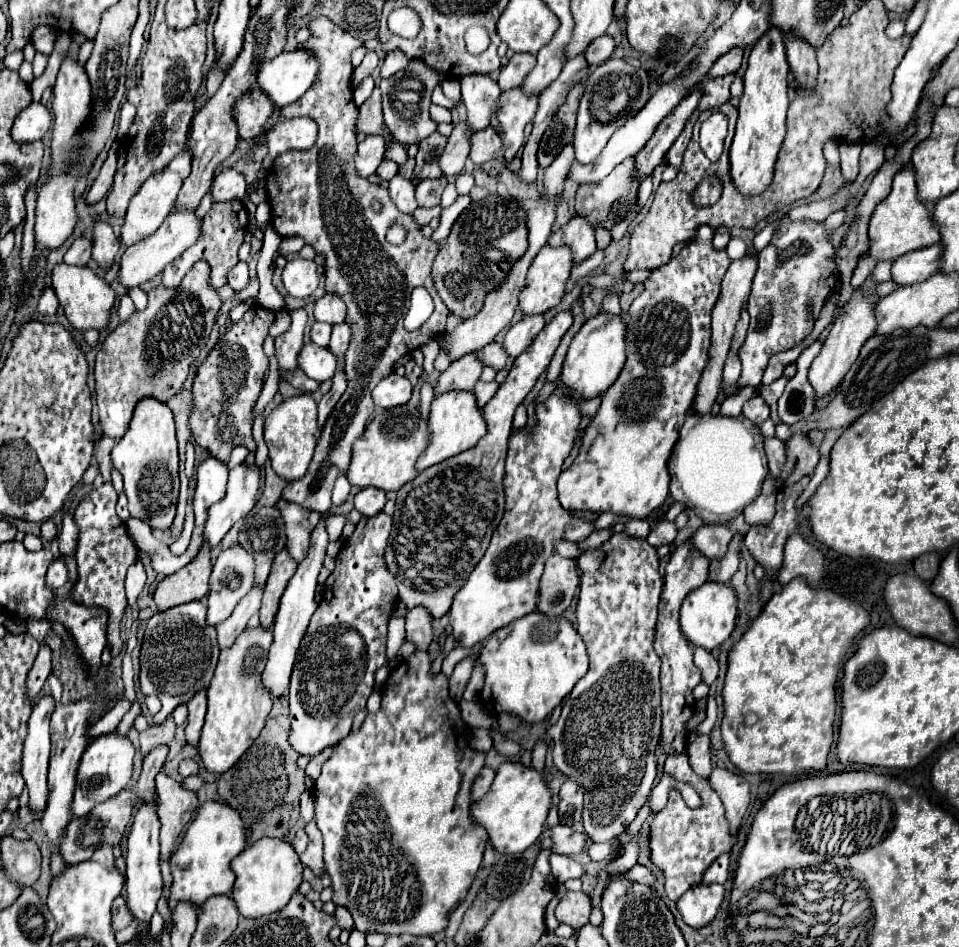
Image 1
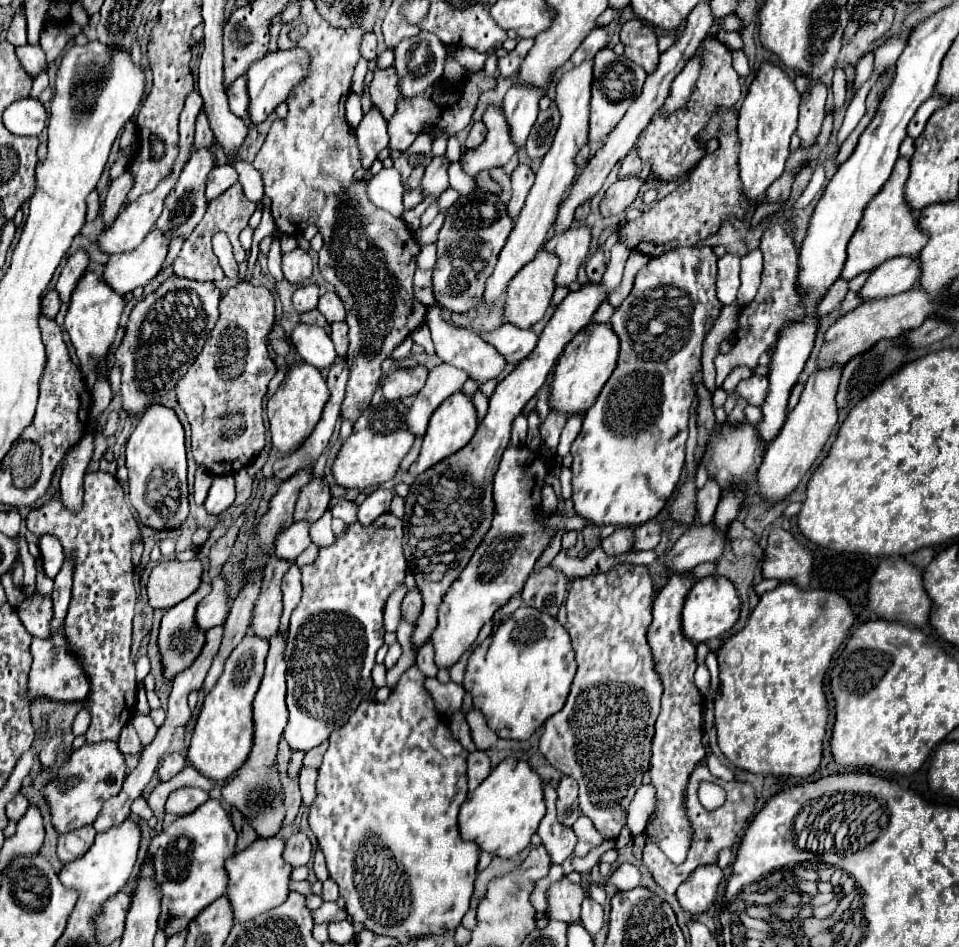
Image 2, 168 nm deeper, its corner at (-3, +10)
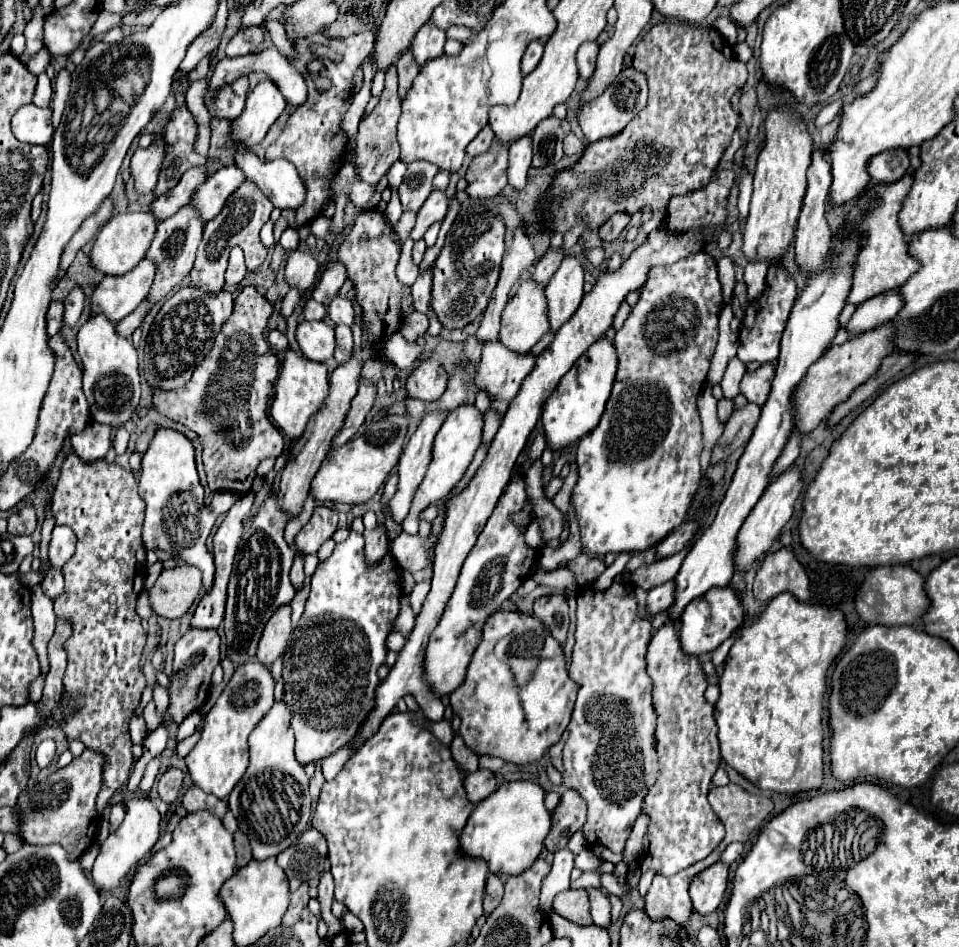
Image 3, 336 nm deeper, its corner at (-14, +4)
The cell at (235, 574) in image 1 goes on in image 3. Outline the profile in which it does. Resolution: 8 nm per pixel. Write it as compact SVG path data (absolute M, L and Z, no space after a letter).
M189 629L177 643L175 643L175 657L173 657L173 679L169 687L169 707L165 711L165 717L175 721L177 725L191 713L199 711L203 707L207 695L209 695L209 685L211 685L211 675L215 665L219 663L219 633L217 631L205 631L205 629Z

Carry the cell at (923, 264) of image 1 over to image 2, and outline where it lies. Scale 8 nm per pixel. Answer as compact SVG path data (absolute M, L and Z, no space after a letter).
M896 257L880 265L880 269L868 277L860 289L860 297L868 301L908 291L916 285L916 277L920 277L920 269L916 269L916 257Z

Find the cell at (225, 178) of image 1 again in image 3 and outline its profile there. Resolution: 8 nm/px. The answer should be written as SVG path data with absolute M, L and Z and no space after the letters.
M229 165L219 169L193 191L189 203L195 203L195 209L199 211L203 223L211 221L223 209L227 197L243 183L243 179L243 171L239 171L237 165Z

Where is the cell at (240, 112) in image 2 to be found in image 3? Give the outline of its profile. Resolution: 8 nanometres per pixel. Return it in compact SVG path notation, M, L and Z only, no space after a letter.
M239 77L233 83L221 87L215 93L205 91L203 93L203 101L205 107L209 109L209 113L217 119L229 119L233 121L235 117L241 115L243 107L245 107L245 99L247 99L247 77Z

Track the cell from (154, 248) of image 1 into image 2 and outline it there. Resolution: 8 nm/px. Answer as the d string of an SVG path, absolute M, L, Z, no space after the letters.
M152 229L134 251L110 257L102 275L104 281L120 295L144 287L160 271L168 255L168 243L170 239L160 229Z

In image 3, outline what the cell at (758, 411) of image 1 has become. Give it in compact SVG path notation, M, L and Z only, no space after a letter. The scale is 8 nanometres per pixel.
M759 365L757 369L747 369L743 379L741 379L741 393L747 397L749 403L755 403L755 405L763 405L769 397L769 391L771 391L771 381L775 377L775 367L773 365Z

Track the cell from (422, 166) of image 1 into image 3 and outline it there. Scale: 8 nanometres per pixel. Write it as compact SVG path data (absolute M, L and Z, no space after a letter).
M413 161L407 165L407 173L399 187L399 199L403 211L417 213L423 207L425 199L431 193L431 183L435 175L437 175L437 167L433 163Z

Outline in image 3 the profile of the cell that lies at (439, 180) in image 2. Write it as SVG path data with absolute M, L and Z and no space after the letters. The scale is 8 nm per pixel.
M433 191L433 193L427 197L425 205L421 207L421 211L417 213L417 223L415 223L413 231L411 231L411 239L413 239L413 241L423 239L425 231L427 231L433 223L443 221L445 213L447 213L447 197L445 197L445 193Z

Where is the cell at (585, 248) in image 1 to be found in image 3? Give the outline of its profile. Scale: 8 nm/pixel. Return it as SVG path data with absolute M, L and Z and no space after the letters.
M565 257L561 267L555 271L553 279L545 287L547 299L547 317L549 331L555 333L563 323L571 319L571 315L579 309L583 299L583 267L581 259Z

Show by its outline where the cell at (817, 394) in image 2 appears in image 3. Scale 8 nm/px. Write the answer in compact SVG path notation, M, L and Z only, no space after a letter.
M791 467L789 471L785 471L783 475L779 475L771 487L761 495L759 503L753 507L751 515L745 519L743 527L739 529L739 535L737 535L737 549L733 553L733 563L737 567L739 573L747 573L751 571L751 567L765 555L769 553L769 549L773 547L775 539L781 535L785 523L791 519L791 513L793 513L793 505L801 493L801 471L797 467Z

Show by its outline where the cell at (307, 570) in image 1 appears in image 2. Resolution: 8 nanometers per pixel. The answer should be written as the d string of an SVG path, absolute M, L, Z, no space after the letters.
M276 633L276 637L272 637L272 641L270 641L270 653L266 657L266 671L264 671L262 685L254 699L254 747L252 747L252 753L248 757L248 761L236 771L236 775L222 789L222 797L230 805L238 807L244 813L244 817L250 821L250 825L256 829L256 833L260 837L276 835L280 831L280 823L284 819L280 789L264 789L264 787L280 787L274 763L276 763L278 739L288 721L286 659L284 659L286 637L288 637L286 633Z

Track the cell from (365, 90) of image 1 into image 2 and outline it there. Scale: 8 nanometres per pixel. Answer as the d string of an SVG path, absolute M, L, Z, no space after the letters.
M350 93L348 101L346 101L346 119L350 125L358 125L362 121L364 113L362 113L362 107L360 107L360 95L358 93Z

